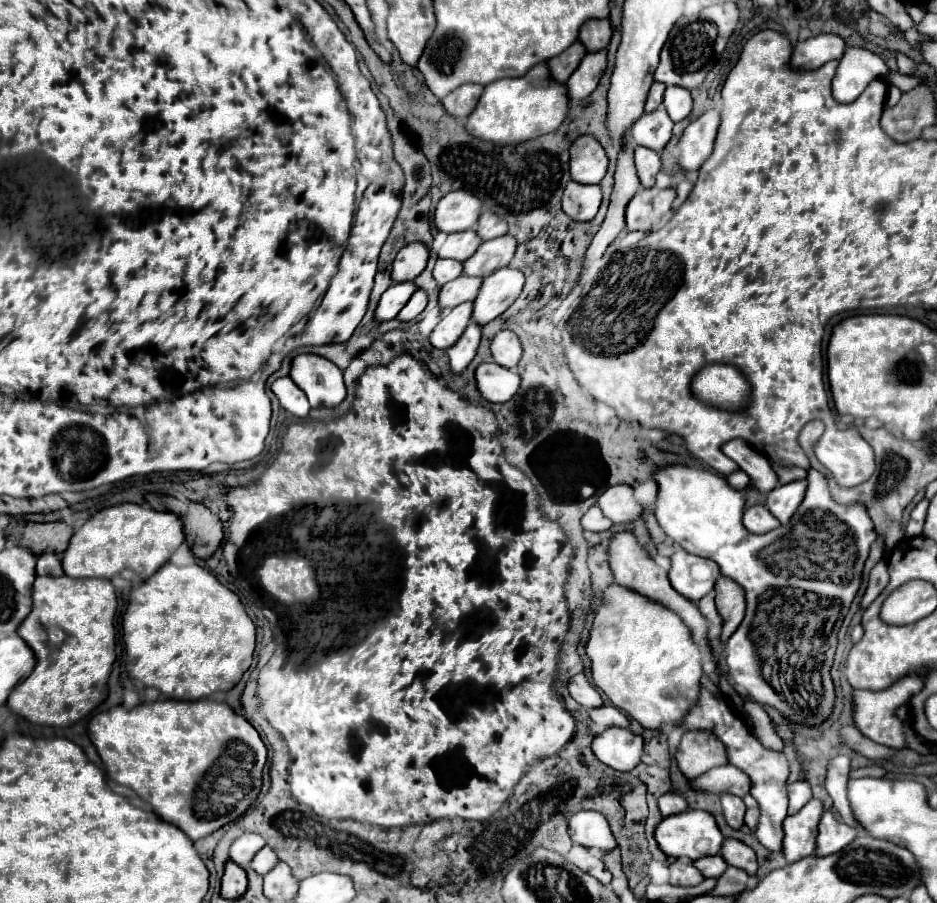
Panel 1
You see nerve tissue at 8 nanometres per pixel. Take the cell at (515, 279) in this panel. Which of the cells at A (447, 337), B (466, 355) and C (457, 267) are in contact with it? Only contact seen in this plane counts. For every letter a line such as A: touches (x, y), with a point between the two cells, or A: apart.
A: touches (472, 310)
B: touches (476, 323)
C: apart

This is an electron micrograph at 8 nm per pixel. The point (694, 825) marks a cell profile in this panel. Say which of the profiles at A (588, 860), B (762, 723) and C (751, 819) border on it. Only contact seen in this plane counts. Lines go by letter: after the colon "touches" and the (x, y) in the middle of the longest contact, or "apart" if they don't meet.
A: apart
B: apart
C: apart

